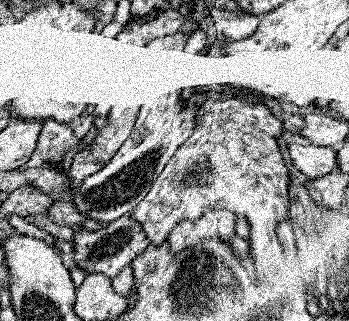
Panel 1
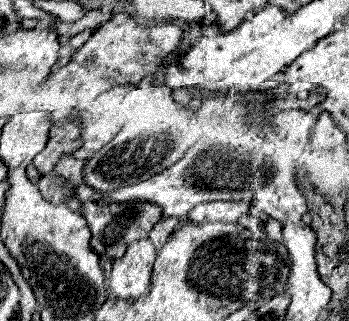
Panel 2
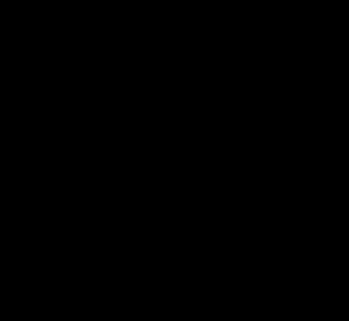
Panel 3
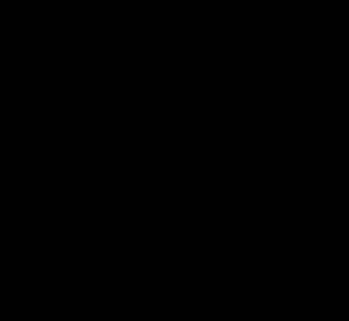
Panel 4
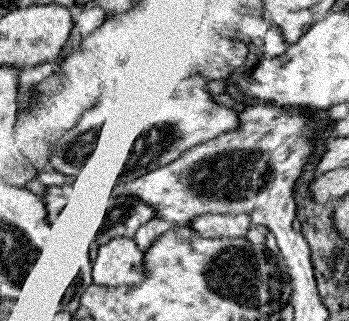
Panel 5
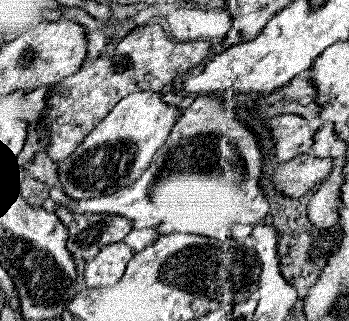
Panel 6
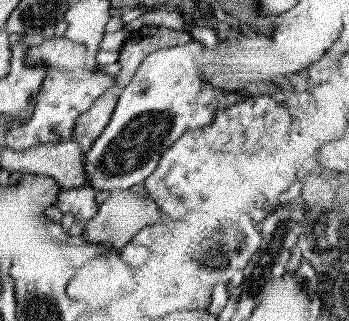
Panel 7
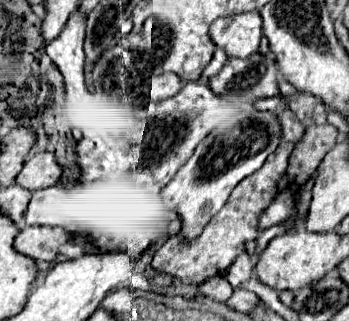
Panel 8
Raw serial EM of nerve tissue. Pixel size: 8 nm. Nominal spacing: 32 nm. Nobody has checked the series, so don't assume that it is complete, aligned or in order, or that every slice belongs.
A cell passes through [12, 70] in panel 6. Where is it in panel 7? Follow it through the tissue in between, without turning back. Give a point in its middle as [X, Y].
[64, 54]

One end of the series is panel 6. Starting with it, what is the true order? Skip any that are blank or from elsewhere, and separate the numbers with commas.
6, 2, 5, 8, 1, 7

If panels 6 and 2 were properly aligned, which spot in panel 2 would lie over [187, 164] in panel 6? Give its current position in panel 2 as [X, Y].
[218, 161]

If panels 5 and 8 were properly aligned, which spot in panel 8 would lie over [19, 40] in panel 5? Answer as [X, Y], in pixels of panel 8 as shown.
[309, 255]

